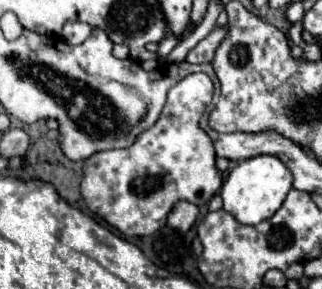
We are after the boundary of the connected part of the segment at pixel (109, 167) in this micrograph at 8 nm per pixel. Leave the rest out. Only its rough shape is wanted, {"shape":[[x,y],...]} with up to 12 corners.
{"shape":[[212,80],[170,88],[156,124],[84,162],[82,198],[124,236],[222,186],[200,128]]}

